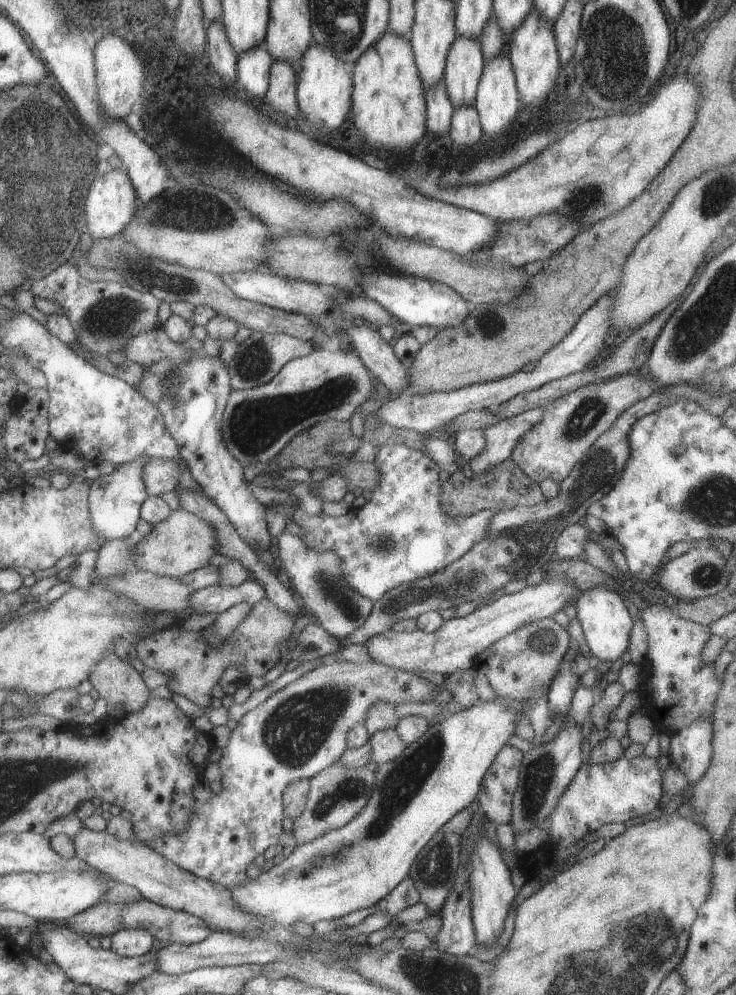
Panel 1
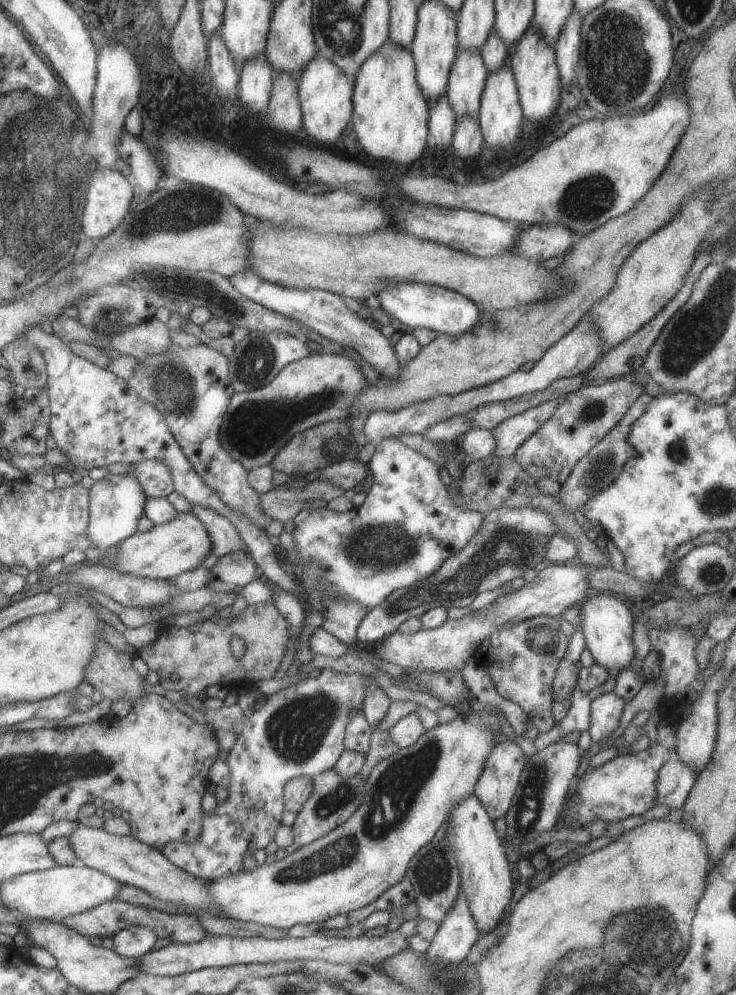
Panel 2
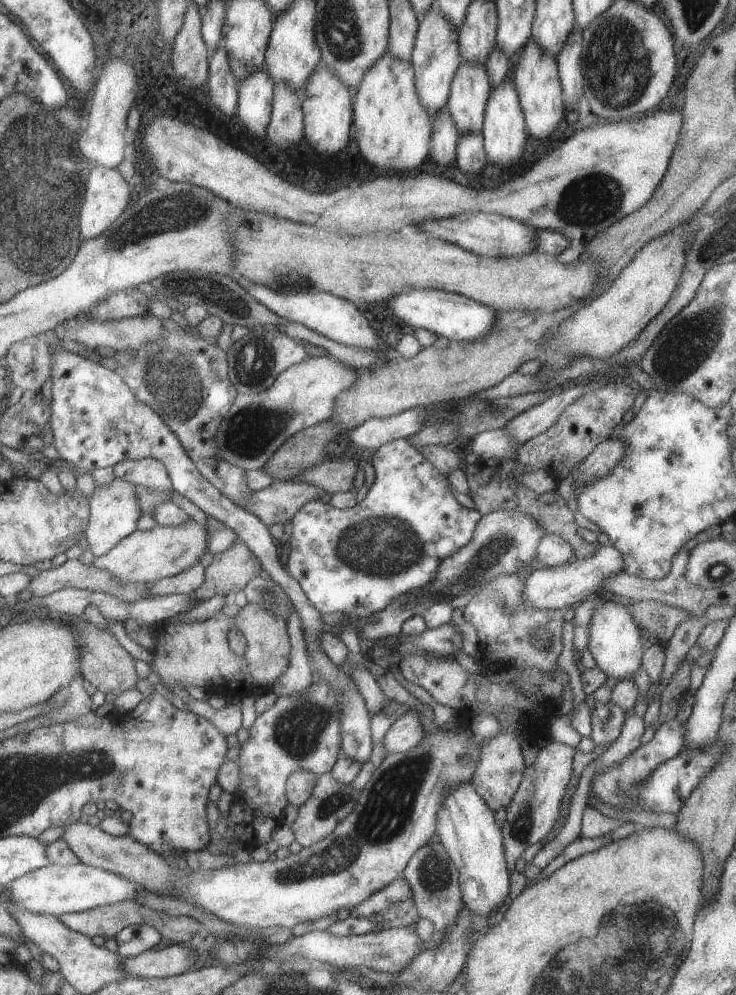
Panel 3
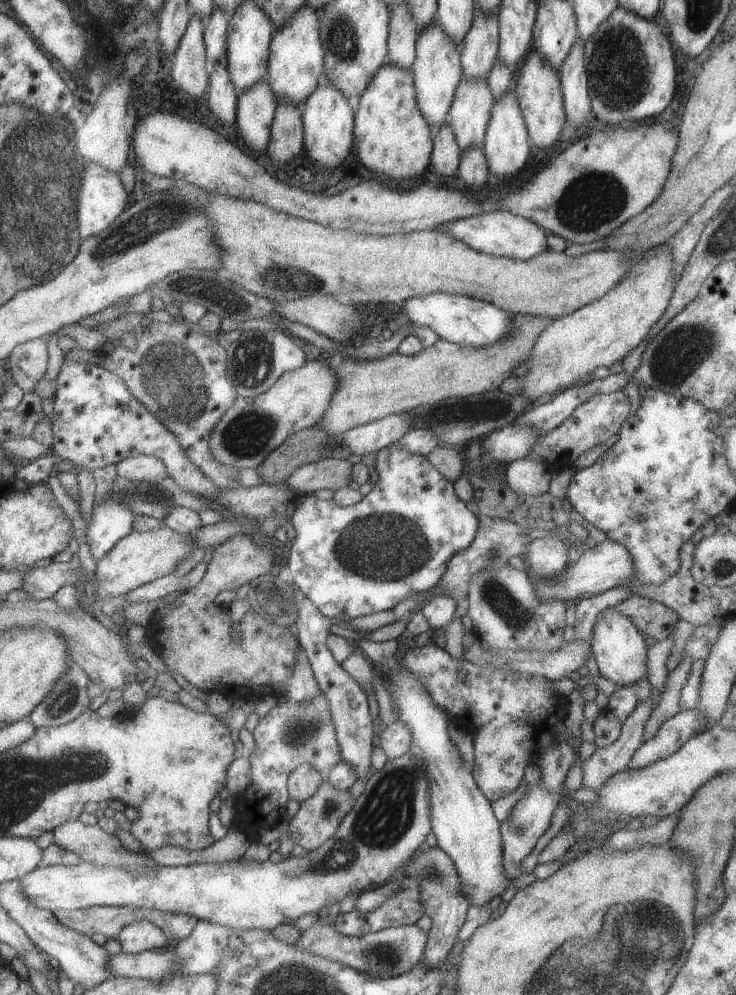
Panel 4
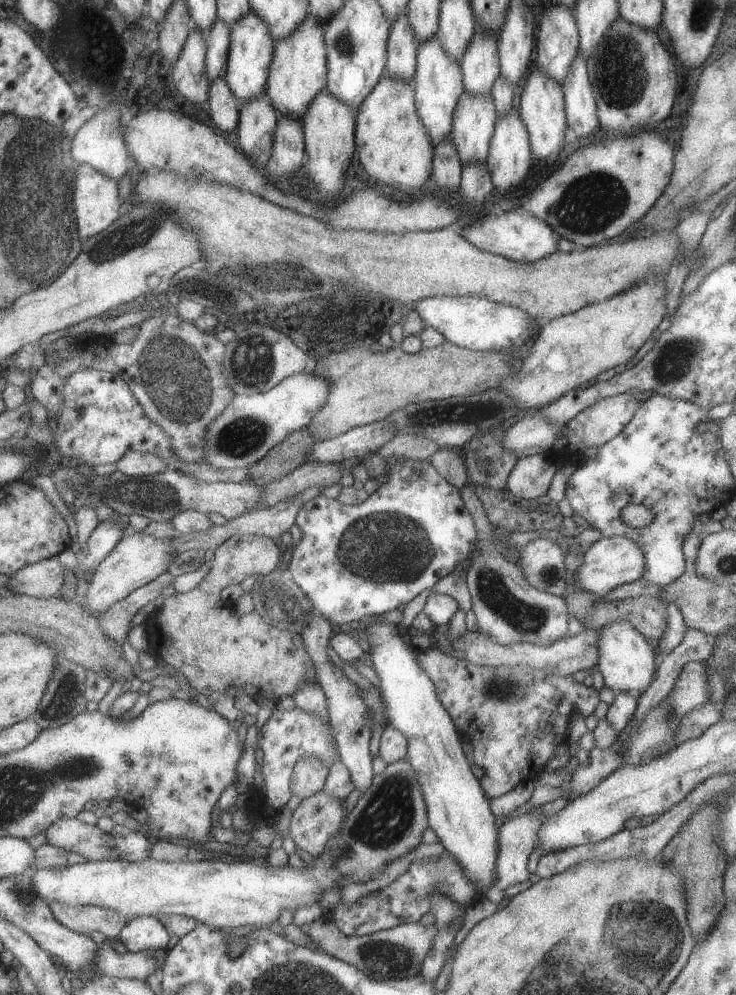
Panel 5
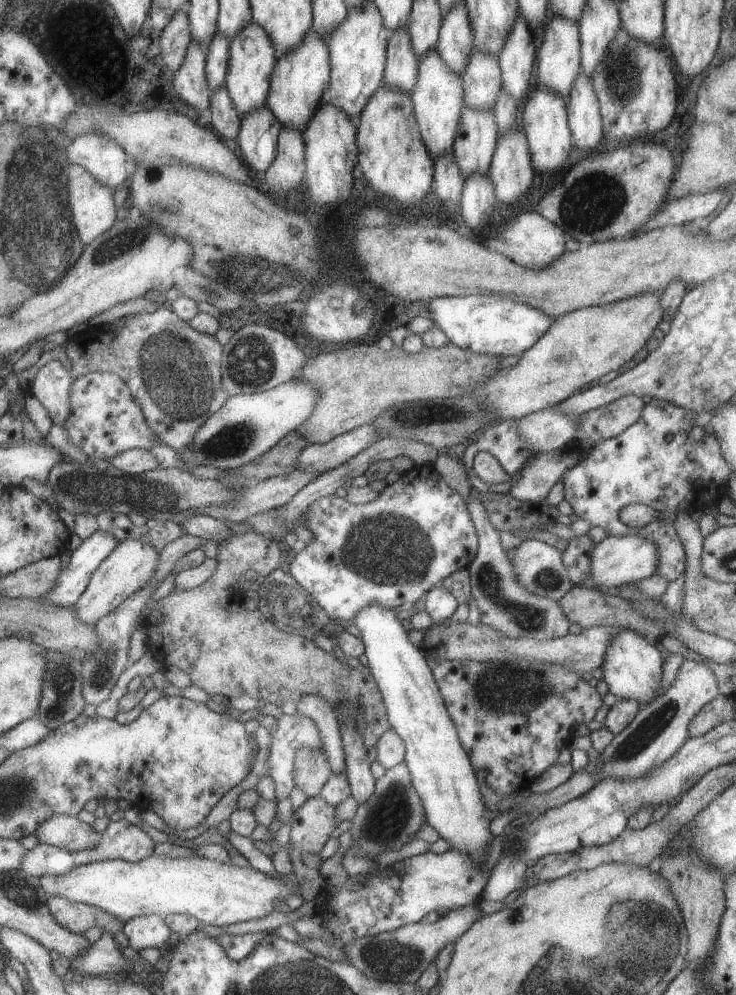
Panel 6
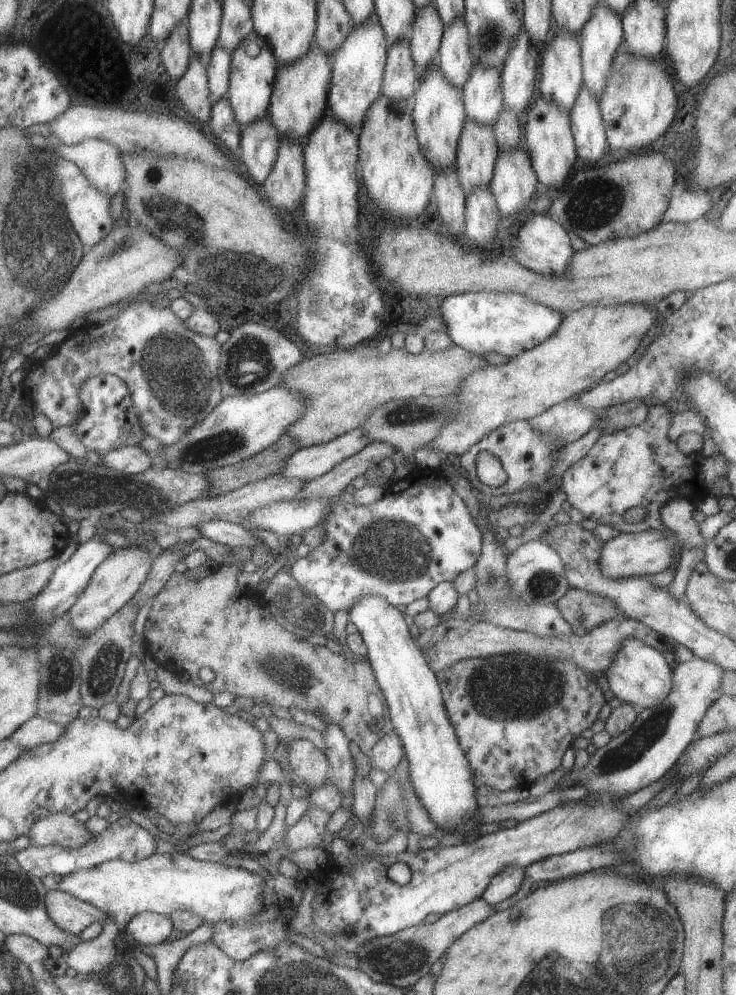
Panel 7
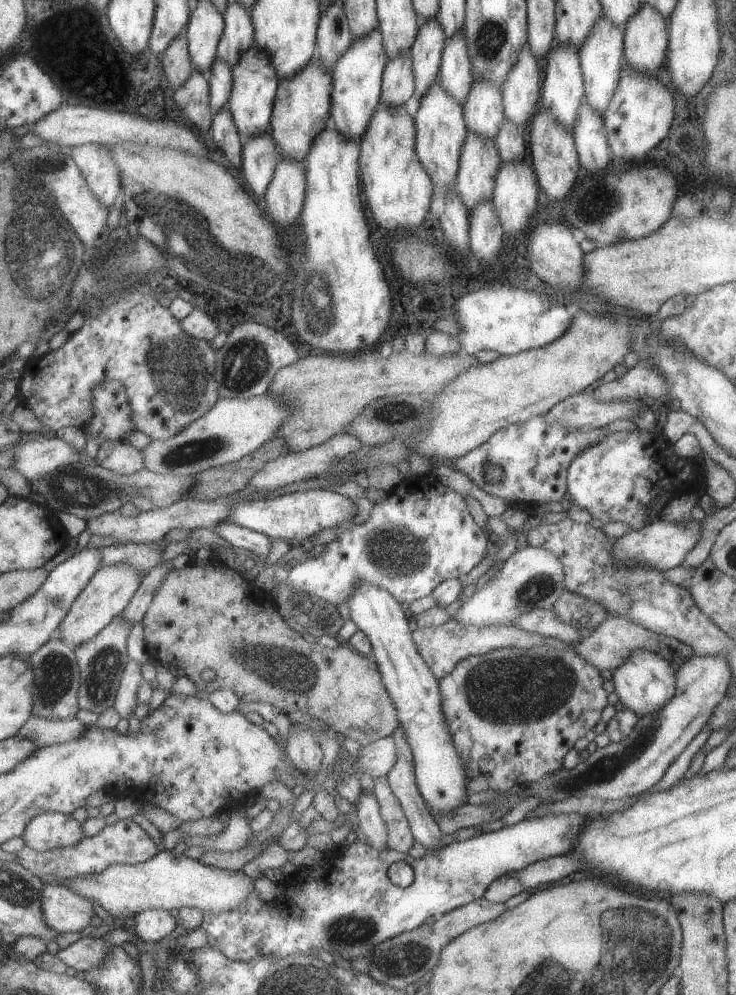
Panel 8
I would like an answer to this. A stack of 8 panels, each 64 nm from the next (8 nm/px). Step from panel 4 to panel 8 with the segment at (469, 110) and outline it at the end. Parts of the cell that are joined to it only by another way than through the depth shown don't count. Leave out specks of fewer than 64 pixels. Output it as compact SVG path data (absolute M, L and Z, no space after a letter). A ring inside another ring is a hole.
M466 132L459 158L455 191L468 214L477 203L492 200L500 164L491 139Z

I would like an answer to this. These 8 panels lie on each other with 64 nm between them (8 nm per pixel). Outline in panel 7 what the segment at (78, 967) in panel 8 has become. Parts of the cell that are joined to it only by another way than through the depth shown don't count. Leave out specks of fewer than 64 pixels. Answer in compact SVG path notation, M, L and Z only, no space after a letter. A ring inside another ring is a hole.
M107 917L97 937L79 942L67 952L62 951L63 960L81 977L100 976L115 964L113 941L117 933L117 925Z

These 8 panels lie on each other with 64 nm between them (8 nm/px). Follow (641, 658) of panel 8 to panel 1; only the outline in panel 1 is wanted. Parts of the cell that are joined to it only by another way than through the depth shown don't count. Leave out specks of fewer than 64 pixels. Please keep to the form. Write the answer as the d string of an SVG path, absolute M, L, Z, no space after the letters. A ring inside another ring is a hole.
M594 587L583 591L572 603L576 608L576 618L581 625L587 648L594 661L613 663L628 652L629 634L632 627L631 616L615 589Z

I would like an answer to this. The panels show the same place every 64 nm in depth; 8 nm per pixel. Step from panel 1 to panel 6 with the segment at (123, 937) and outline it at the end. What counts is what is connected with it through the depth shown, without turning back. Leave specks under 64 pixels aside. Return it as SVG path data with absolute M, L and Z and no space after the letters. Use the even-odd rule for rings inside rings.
M141 915L126 920L122 926L123 936L131 949L138 952L141 948L165 949L171 931L165 926L163 917Z

